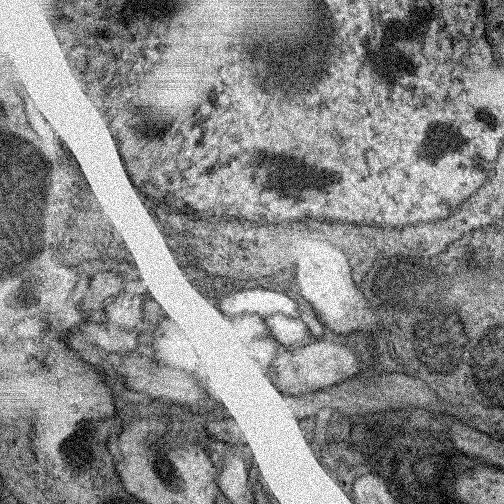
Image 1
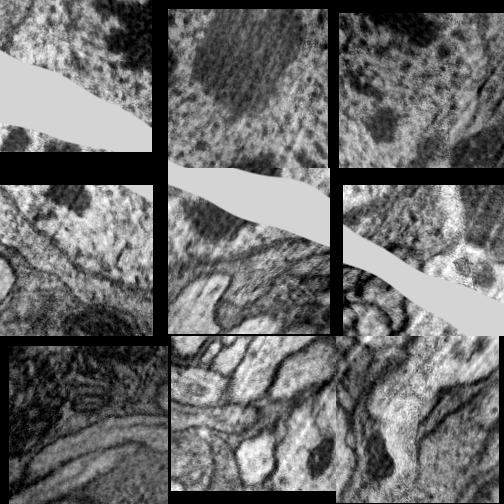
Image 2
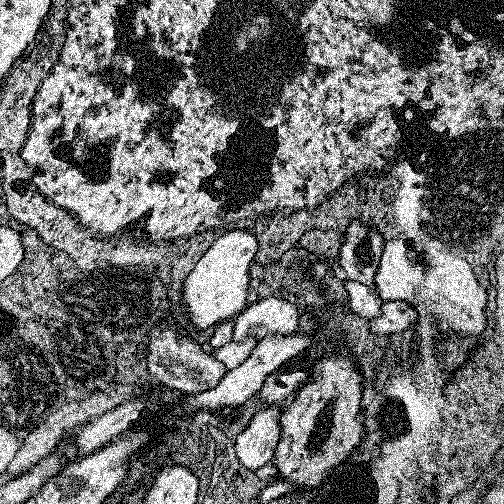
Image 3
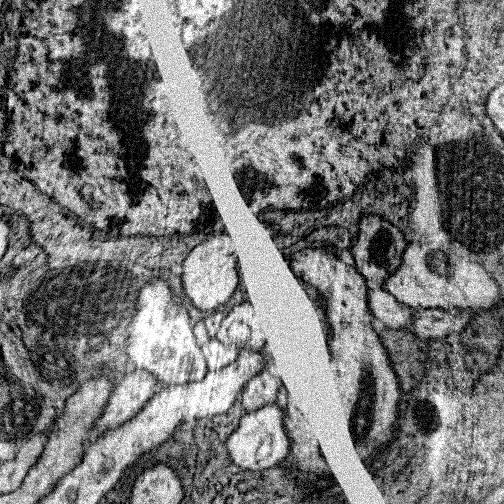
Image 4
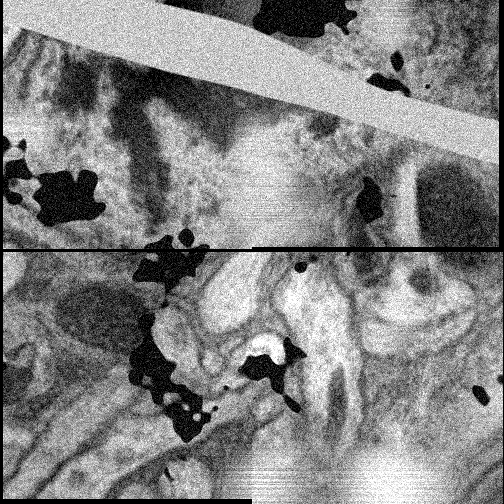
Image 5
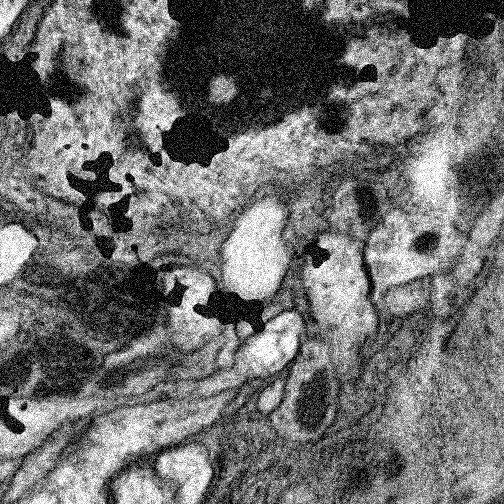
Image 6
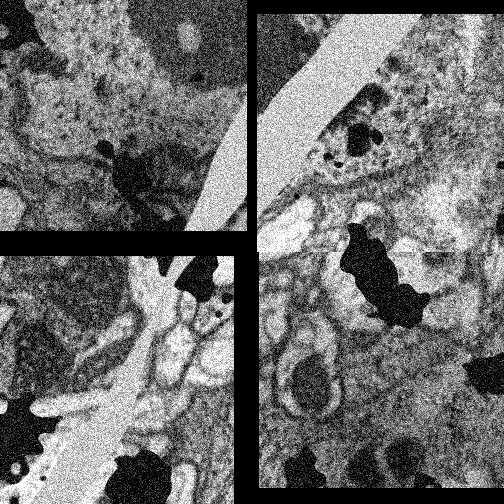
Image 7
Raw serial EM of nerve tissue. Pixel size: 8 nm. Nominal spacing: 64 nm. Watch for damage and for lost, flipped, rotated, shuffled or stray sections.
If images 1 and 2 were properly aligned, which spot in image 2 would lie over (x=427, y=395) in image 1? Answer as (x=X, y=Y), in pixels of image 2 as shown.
(x=100, y=436)

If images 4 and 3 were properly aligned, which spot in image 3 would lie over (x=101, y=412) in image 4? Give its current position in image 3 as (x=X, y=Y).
(x=119, y=403)

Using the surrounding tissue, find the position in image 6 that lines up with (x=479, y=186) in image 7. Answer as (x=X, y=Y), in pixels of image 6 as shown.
(x=480, y=157)

